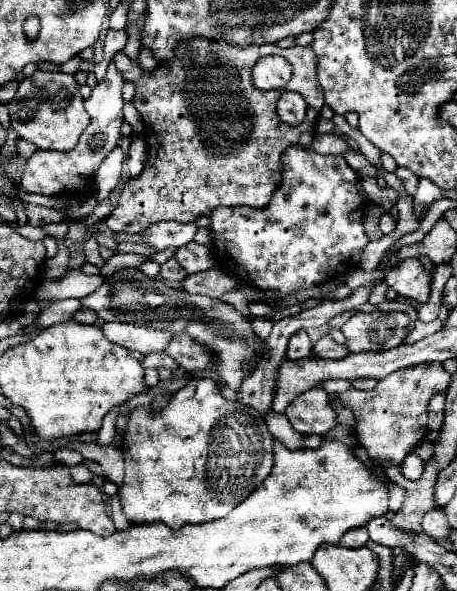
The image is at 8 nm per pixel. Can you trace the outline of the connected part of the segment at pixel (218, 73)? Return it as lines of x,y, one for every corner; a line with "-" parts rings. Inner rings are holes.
193,38
191,42
179,44
179,48
177,48
177,52
175,52
175,58
173,58
167,66
157,66
157,70
155,70
153,74
143,74
143,70
139,68
139,64
133,62
133,60
129,60
123,52
113,54
111,60
115,62
115,68
121,72
123,80
135,84
135,100
133,100
133,104
135,104
135,108
137,108
137,112
141,114
141,120
143,120
143,124
145,124
145,136
147,136
147,146
149,146
149,158
147,158
147,164
145,164
141,176
131,178
131,180
125,184
125,190
121,192
121,198
119,198
119,202
117,202
117,206
115,206
115,210
113,210
113,214
105,220
107,226
109,226
113,232
141,234
149,224
165,222
165,220
195,222
199,216
209,216
217,206
249,206
249,208
263,208
263,206
267,206
269,200
271,200
271,196
273,196
273,192
277,190
277,186
279,186
279,182
281,182
281,172
283,172
281,156
283,156
283,152
287,150
287,146
311,146
311,142
313,142
313,138
315,138
315,124
317,124
319,112
321,112
321,108
323,108
323,104
325,104
325,102
323,102
323,88
319,86
319,82
317,82
317,98
315,98
317,56
315,56
315,52
311,50
311,46
293,46
293,48
287,48
287,50
285,50
285,48
279,48
277,44
275,44
275,46
267,44
267,46
245,46
245,48
239,48
239,46
227,46
227,44
223,44
223,42
211,42
211,40
205,40
205,38
-
269,54
279,54
279,56
289,58
291,66
295,68
293,78
291,78
289,84
287,84
285,88
281,88
281,90
259,90
259,88
253,86
251,70
253,70
253,66
257,64
259,58
269,56
-
287,90
301,94
303,100
307,102
307,116
305,116
305,120
303,120
299,126
283,124
283,122
279,120
279,116
277,116
277,100
279,100
281,94
287,92
-
249,138
251,138
251,162
249,162
249,154
247,154
247,160
241,162
239,156
245,156
245,150
247,150
247,148
245,148
245,142
249,142

